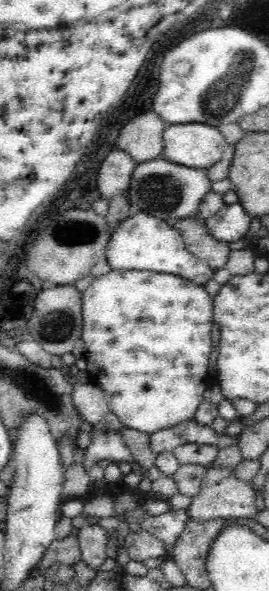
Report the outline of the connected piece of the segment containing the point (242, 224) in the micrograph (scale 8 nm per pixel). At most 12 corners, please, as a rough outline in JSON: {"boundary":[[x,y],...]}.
{"boundary":[[239,202],[204,220],[210,235],[233,246],[252,219]]}

